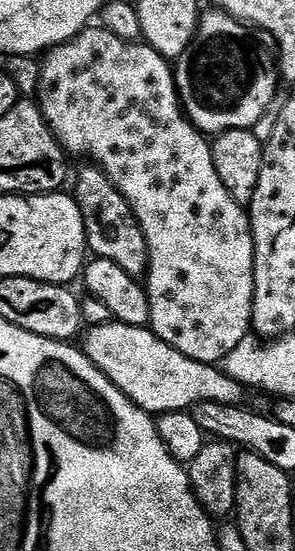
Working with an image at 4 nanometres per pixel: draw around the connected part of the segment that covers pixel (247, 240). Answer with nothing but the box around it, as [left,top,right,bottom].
[35,27,253,365]

